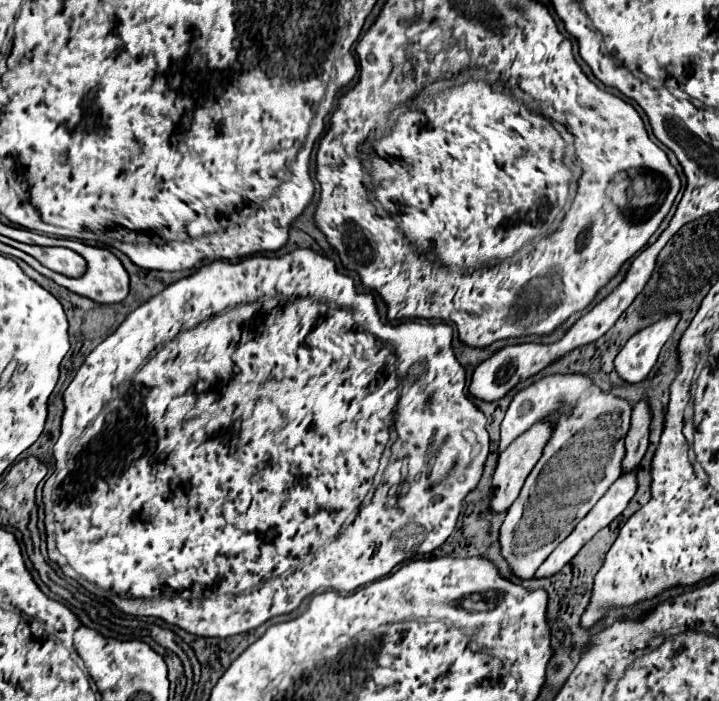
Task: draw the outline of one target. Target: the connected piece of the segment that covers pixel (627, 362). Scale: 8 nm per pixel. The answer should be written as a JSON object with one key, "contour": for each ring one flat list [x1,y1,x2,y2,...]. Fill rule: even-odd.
{"contour":[[671,312,659,318,655,324,635,332,617,354,615,368,619,376,623,380,629,380,631,384,645,380,645,376,651,372,651,368,657,362,659,350,669,340,679,320,681,320,681,312]]}

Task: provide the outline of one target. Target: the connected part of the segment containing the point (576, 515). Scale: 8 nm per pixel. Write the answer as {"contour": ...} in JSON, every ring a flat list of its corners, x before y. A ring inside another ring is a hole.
{"contour":[[581,372,545,376,513,396,505,420,501,422,499,452,537,420,549,414,559,414,553,438,527,476,519,498,507,510,499,534,501,554,519,578,533,578,537,568,545,562,545,556,549,556,573,532,577,522,621,476,631,410,629,400,603,392,593,378]]}

